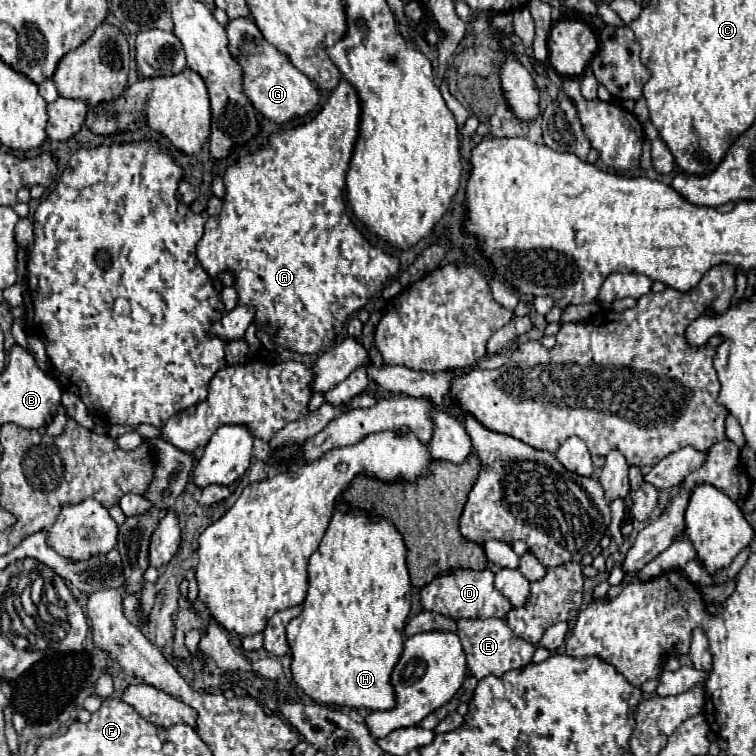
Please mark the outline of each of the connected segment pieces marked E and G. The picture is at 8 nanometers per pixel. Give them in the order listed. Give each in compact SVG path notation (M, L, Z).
M486 618L486 620L458 620L458 638L464 646L464 654L468 660L468 670L472 672L472 676L476 676L478 680L494 674L494 676L502 676L510 670L522 668L526 666L532 656L536 646L530 646L530 642L522 642L522 638L518 638L506 624L506 620L500 618Z
M250 18L230 20L226 32L230 40L230 54L244 68L244 92L254 104L254 108L260 114L264 114L264 118L276 124L284 124L292 118L312 112L318 106L320 102L318 88L302 72L298 72L284 54L280 54L272 44L264 40L258 26Z

